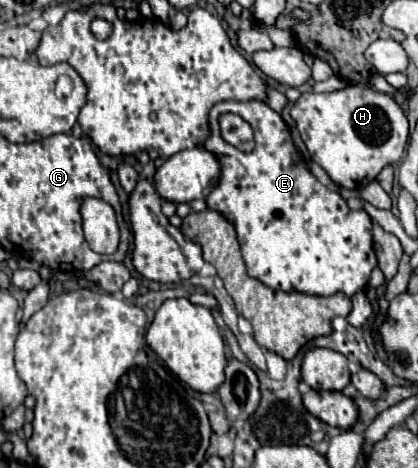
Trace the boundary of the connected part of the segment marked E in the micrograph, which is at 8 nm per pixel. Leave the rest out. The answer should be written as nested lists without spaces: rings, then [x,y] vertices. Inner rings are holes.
[[[225,100],[215,104],[215,108],[211,108],[209,120],[211,120],[211,136],[203,142],[203,146],[219,156],[221,178],[217,188],[207,196],[207,204],[211,210],[221,212],[235,226],[249,276],[261,280],[265,286],[273,290],[285,290],[285,292],[297,290],[315,296],[331,296],[335,292],[355,296],[357,292],[363,292],[367,288],[371,270],[377,266],[377,258],[373,252],[373,236],[371,236],[373,228],[371,216],[365,210],[353,212],[341,194],[327,190],[307,170],[305,160],[301,158],[299,150],[291,140],[287,124],[267,104],[259,104],[257,100],[251,102]],[[227,112],[241,116],[253,128],[255,148],[251,152],[241,152],[221,138],[219,116]]]

